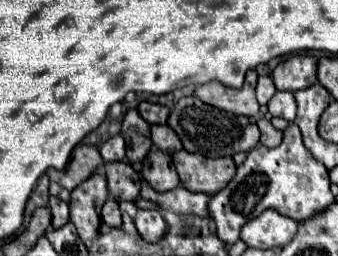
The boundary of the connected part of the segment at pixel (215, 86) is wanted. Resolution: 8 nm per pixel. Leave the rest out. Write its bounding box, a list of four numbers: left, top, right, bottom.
[196,71,260,117]

